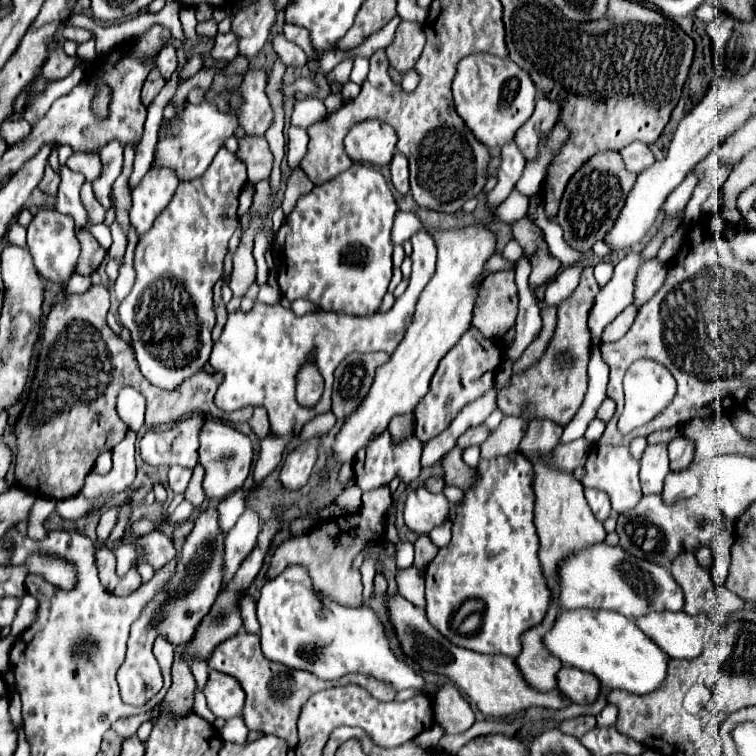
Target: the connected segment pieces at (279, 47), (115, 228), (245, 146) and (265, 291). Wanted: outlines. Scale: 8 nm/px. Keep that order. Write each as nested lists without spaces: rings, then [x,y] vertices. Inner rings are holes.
[[[276,34],[272,38],[272,46],[286,66],[304,66],[308,60],[306,52],[300,46],[296,46],[294,42],[288,42],[282,34]]]
[[[114,222],[112,226],[110,226],[110,230],[112,230],[112,238],[114,238],[114,242],[112,242],[112,248],[108,250],[110,252],[110,258],[114,258],[114,256],[124,256],[124,250],[126,250],[126,234],[120,230],[120,226],[118,226],[118,222]]]
[[[244,136],[238,140],[238,152],[236,158],[240,158],[242,162],[248,164],[250,170],[250,178],[266,178],[272,170],[272,152],[268,148],[266,138],[262,136]]]
[[[264,284],[264,288],[260,288],[258,300],[264,302],[264,304],[278,304],[278,302],[280,302],[280,290]]]

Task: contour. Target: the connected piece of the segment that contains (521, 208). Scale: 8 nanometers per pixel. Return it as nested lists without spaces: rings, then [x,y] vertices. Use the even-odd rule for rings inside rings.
[[[512,192],[494,212],[494,218],[498,222],[504,224],[514,224],[520,218],[524,218],[528,214],[528,206],[530,206],[530,198],[520,196],[520,192]]]

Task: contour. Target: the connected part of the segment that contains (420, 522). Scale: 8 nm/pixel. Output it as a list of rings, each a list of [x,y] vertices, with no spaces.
[[[424,486],[410,490],[404,504],[406,526],[418,534],[428,534],[432,528],[448,520],[448,500],[444,494],[428,492]]]

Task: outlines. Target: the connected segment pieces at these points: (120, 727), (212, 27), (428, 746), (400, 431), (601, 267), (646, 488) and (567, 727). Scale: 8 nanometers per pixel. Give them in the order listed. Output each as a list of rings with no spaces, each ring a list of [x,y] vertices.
[[[154,712],[138,714],[138,716],[130,716],[130,718],[116,720],[116,722],[112,724],[112,730],[114,730],[118,736],[122,736],[122,738],[130,738],[132,734],[136,734],[136,730],[138,730],[138,726],[140,726],[142,722],[146,722],[146,720],[152,718],[152,714],[154,714]]]
[[[214,18],[196,24],[196,34],[198,34],[198,38],[204,38],[204,36],[206,36],[206,38],[214,38],[216,32],[218,32],[218,24],[216,24]]]
[[[434,724],[428,732],[422,732],[418,738],[416,738],[416,744],[422,748],[422,750],[434,750],[438,746],[438,740],[444,736],[444,730]]]
[[[402,414],[392,418],[388,430],[392,432],[392,436],[408,436],[408,432],[412,432],[412,414]]]
[[[598,262],[594,266],[594,276],[596,276],[598,286],[608,284],[610,278],[612,278],[612,272],[614,272],[614,264],[610,264],[610,262]]]
[[[648,444],[640,456],[640,484],[644,494],[660,494],[664,478],[670,472],[668,444]]]
[[[578,716],[578,718],[572,718],[572,720],[564,720],[560,724],[560,730],[566,732],[566,734],[570,734],[570,736],[582,738],[594,726],[596,726],[596,718],[594,716]]]

